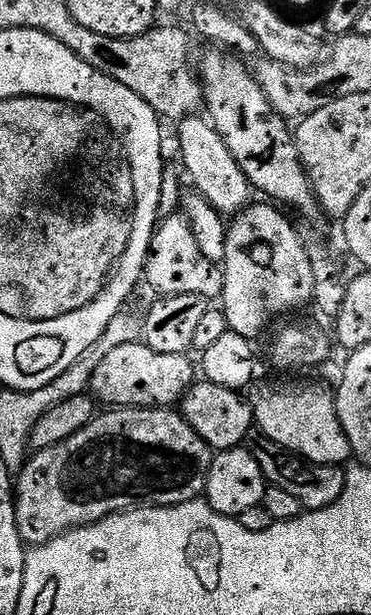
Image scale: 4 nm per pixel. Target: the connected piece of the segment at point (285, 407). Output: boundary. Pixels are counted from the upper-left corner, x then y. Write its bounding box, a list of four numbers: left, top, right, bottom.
[249,381,352,466]

